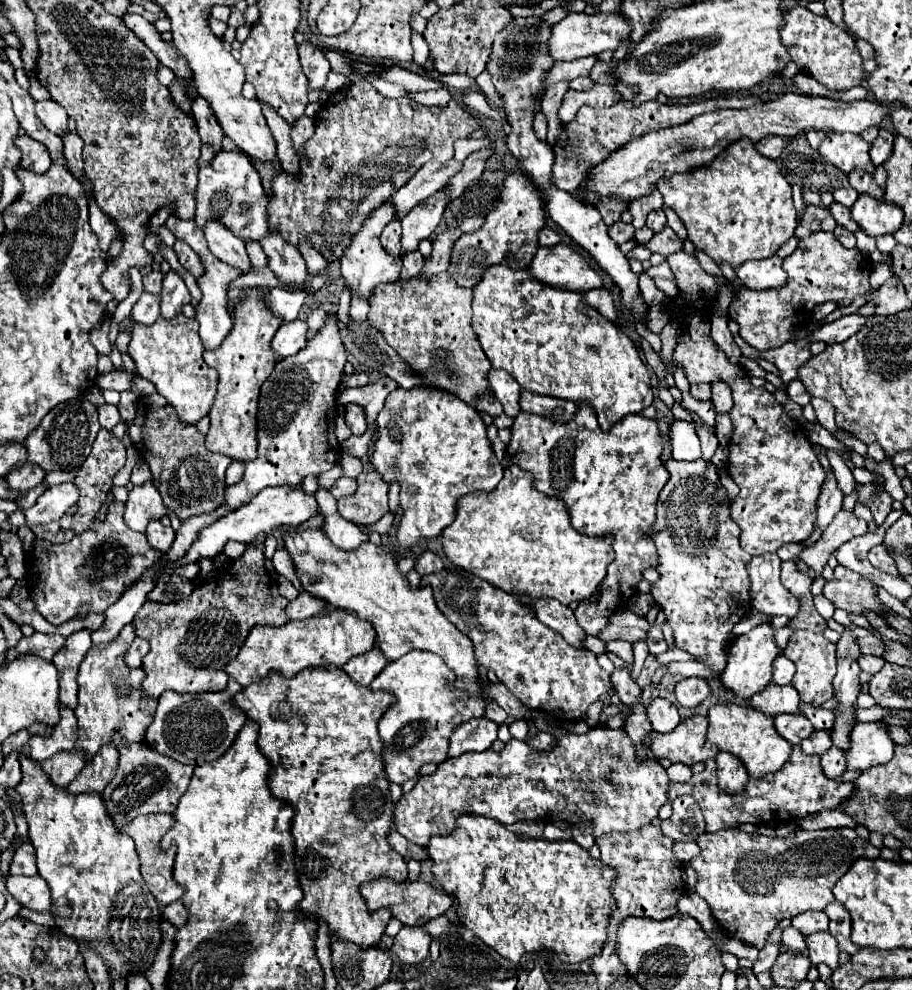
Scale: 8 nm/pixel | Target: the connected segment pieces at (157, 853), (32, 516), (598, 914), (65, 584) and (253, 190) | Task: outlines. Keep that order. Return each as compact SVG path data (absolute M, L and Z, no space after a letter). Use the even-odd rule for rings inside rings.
M141 815L135 817L129 825L125 825L123 833L127 833L135 845L137 845L137 853L139 853L139 861L141 861L141 875L149 887L149 891L153 893L153 897L157 899L159 905L171 905L175 901L179 901L179 897L183 895L181 885L175 885L173 881L173 859L175 859L175 849L167 849L161 851L159 849L159 841L163 839L163 835L167 833L167 829L173 825L173 817L171 815Z
M61 483L47 489L31 509L23 511L27 527L47 525L51 521L57 521L65 513L74 513L77 510L75 501L77 501L77 487L73 487L71 483Z
M461 815L455 831L445 837L433 837L427 851L433 863L433 879L457 901L459 921L501 957L519 963L523 953L551 949L555 953L567 953L567 963L579 963L601 953L607 941L611 913L615 911L615 899L609 891L615 871L591 859L591 855L575 841L517 837L517 833L511 833L493 819Z
M113 503L105 523L93 521L91 529L75 535L67 543L55 545L35 539L35 553L27 557L27 571L37 581L31 599L35 599L37 611L53 625L69 621L81 603L89 603L93 613L103 613L121 597L121 589L125 589L129 581L135 581L145 569L157 565L163 555L163 551L149 545L143 533L133 533L123 523L123 503ZM107 553L115 553L115 557L107 559Z
M223 149L213 157L213 161L207 167L199 169L199 185L195 189L195 201L197 211L193 221L199 229L203 229L207 221L219 221L243 241L261 241L269 233L265 221L265 205L269 199L261 187L259 173L251 165L251 161L239 151Z

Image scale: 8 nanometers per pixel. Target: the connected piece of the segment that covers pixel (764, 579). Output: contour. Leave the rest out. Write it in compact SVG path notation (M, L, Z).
M763 553L751 559L749 577L751 577L751 603L757 611L773 617L785 615L795 617L799 611L799 601L789 593L781 581L781 559L777 553Z

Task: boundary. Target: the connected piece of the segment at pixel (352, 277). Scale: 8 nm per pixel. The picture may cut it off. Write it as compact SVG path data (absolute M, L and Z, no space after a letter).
M389 203L381 205L381 209L375 209L369 215L369 221L365 221L365 225L357 233L357 237L353 237L353 243L349 245L349 249L345 249L345 255L341 257L341 275L345 279L345 287L351 289L353 299L371 301L371 295L373 295L377 285L399 279L402 259L389 255L387 251L379 251L379 235L385 229L385 225L393 219L395 219L393 217L393 207Z

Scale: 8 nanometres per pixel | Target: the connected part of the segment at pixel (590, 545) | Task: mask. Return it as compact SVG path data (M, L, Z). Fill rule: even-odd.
M515 465L505 469L505 475L493 493L475 491L461 497L455 505L455 513L455 521L441 535L445 557L453 565L469 569L469 573L489 581L505 593L523 595L533 601L557 599L565 605L573 601L583 601L593 595L593 591L607 573L607 565L613 561L613 549L609 539L587 537L575 531L569 523L569 515L565 513L565 505L561 505L553 497L537 493L537 489L533 489L531 485L529 473L517 469Z

